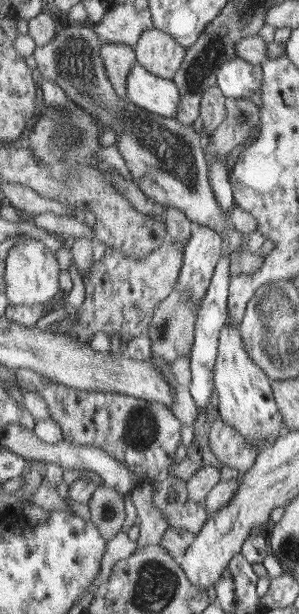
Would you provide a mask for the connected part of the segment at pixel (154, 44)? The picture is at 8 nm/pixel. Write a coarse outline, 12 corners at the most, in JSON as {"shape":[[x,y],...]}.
{"shape":[[145,30],[134,45],[137,63],[171,80],[183,46],[167,32]]}

